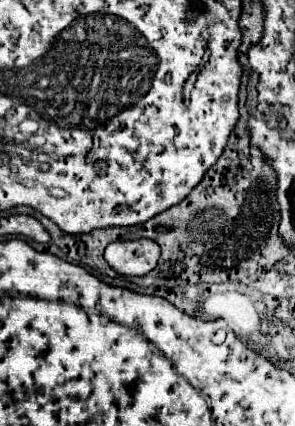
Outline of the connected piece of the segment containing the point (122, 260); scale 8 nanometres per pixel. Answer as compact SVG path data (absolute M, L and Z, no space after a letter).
M149 239L113 241L105 249L105 261L123 275L145 275L159 261L159 245Z

